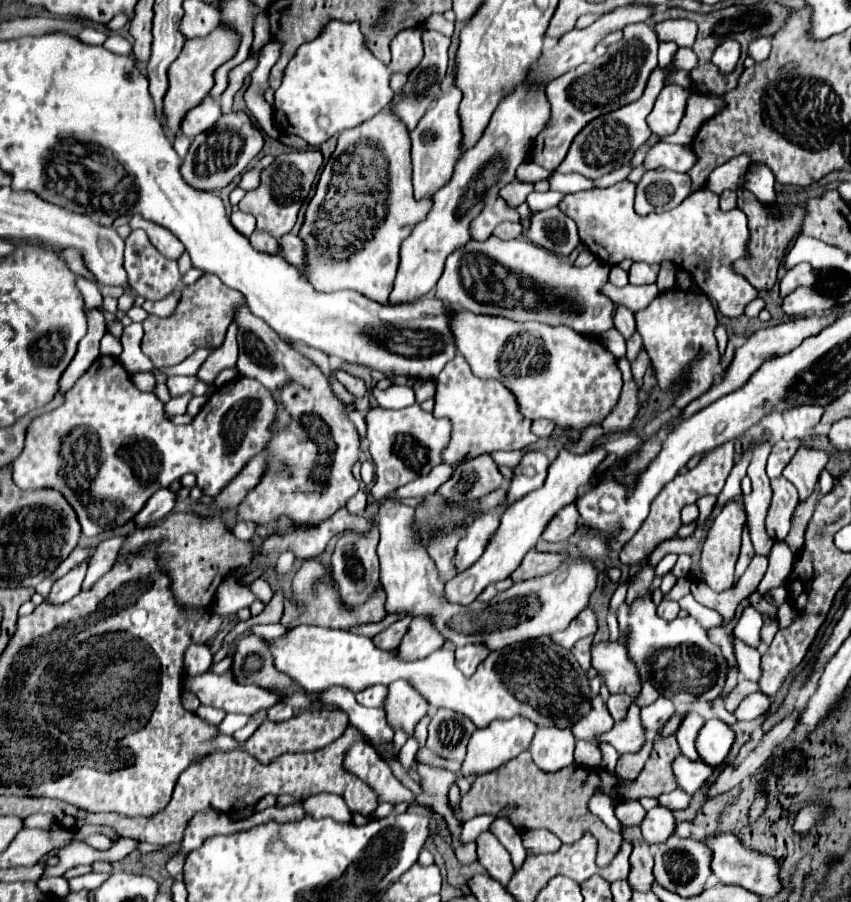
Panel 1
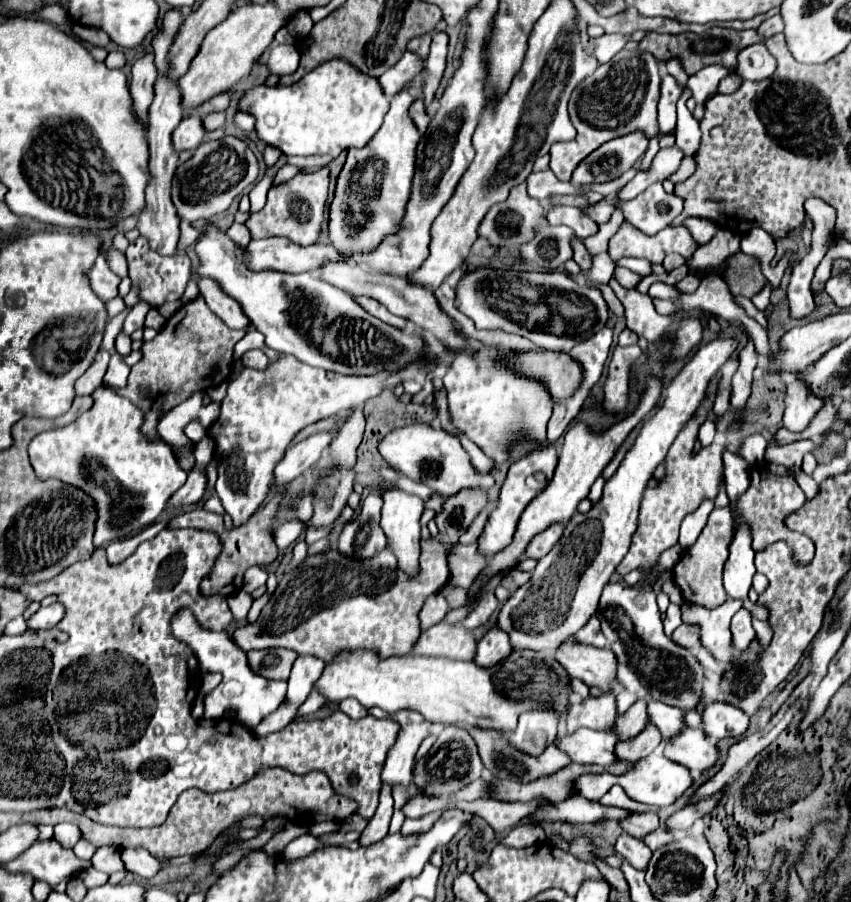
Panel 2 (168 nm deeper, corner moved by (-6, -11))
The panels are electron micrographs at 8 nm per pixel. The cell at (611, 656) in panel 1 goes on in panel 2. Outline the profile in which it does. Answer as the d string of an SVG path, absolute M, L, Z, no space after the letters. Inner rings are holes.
M568 638L556 652L556 660L570 676L584 680L588 686L598 686L608 692L618 676L616 654L610 648L592 648Z

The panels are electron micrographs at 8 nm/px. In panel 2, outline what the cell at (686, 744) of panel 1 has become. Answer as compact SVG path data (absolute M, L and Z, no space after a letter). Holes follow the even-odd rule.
M650 700L648 702L648 716L650 716L650 722L660 728L664 740L678 736L686 728L686 722L684 722L686 712L680 708L662 704L662 702Z

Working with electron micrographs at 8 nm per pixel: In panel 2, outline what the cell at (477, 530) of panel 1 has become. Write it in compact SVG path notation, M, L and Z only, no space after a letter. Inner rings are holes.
M550 444L550 446L536 448L534 452L530 452L528 456L524 456L522 460L518 460L518 462L514 462L510 466L508 476L504 480L504 486L500 490L498 508L490 514L490 518L486 522L486 528L484 528L482 536L478 538L478 554L490 558L496 552L504 550L512 542L512 536L514 536L514 530L516 530L516 524L518 524L520 514L536 498L536 494L540 494L546 488L546 484L552 480L554 470L556 470L556 464L558 464L556 448ZM536 472L542 472L542 474L536 474Z

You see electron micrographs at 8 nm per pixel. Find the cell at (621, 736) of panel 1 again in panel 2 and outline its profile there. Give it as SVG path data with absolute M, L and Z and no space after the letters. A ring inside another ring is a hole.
M580 728L574 734L568 734L558 742L558 748L564 750L572 762L578 764L600 764L608 766L616 762L616 744L620 738L612 732L596 732Z

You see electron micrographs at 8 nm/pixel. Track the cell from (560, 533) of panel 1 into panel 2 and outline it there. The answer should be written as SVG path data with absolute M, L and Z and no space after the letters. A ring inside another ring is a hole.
M550 524L542 534L532 538L532 542L528 544L526 556L534 560L540 560L542 556L546 556L546 552L550 552L560 542L560 532L564 532L564 524Z

